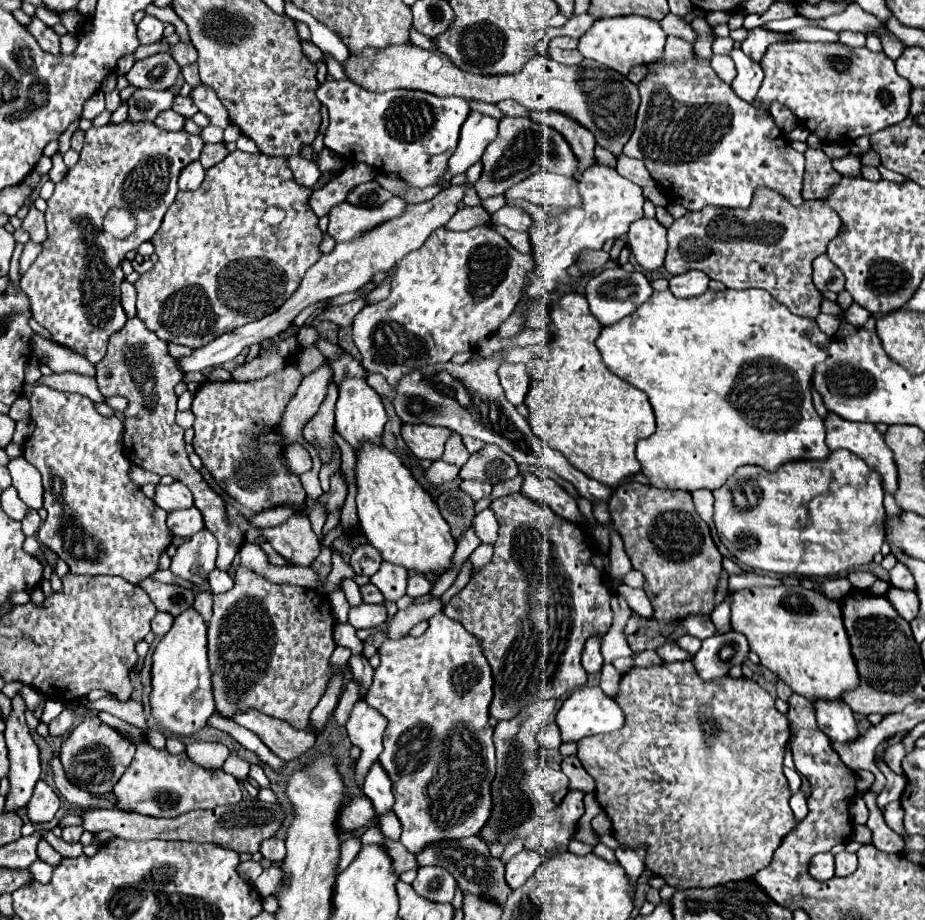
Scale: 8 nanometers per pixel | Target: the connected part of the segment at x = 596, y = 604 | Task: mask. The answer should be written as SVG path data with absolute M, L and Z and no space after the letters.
M520 493L494 499L492 509L500 523L498 541L494 543L494 557L458 595L446 603L444 615L460 621L468 631L480 637L484 655L494 675L490 717L512 719L520 707L526 707L530 701L542 697L562 697L586 683L580 651L588 637L608 633L614 615L610 597L614 593L604 585L604 573L592 565L596 551L590 547L588 537L578 523L558 517L552 509L532 499L524 499Z

